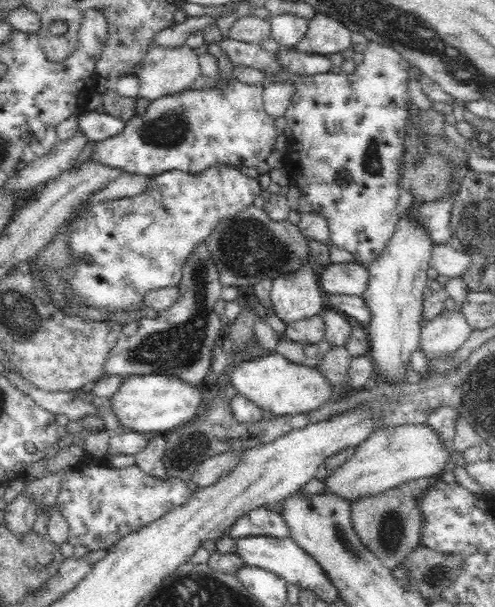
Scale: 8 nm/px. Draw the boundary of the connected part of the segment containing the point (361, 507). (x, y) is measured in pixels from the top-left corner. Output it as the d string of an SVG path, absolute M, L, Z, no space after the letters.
M404 486L390 487L382 493L364 495L351 503L351 520L362 543L390 570L402 563L421 543L423 515L419 497Z

